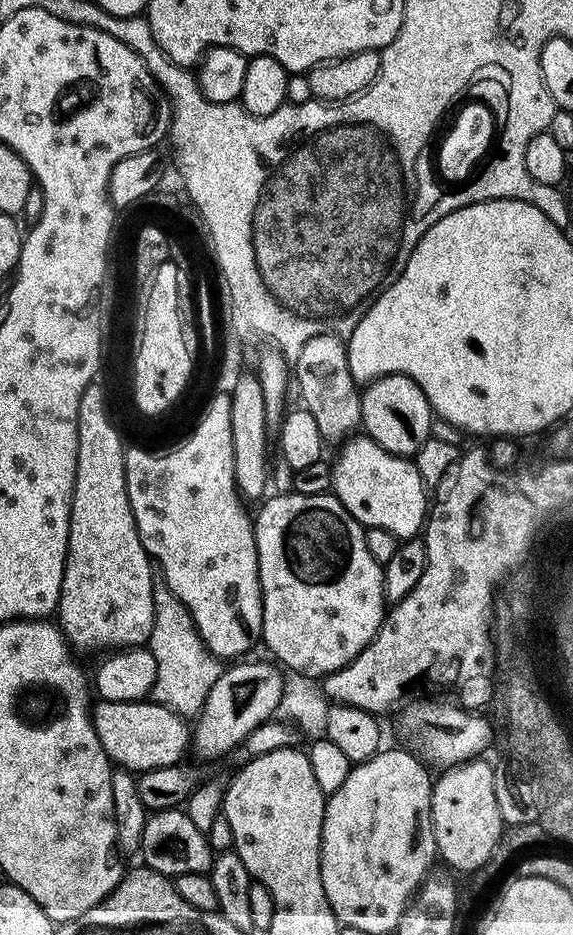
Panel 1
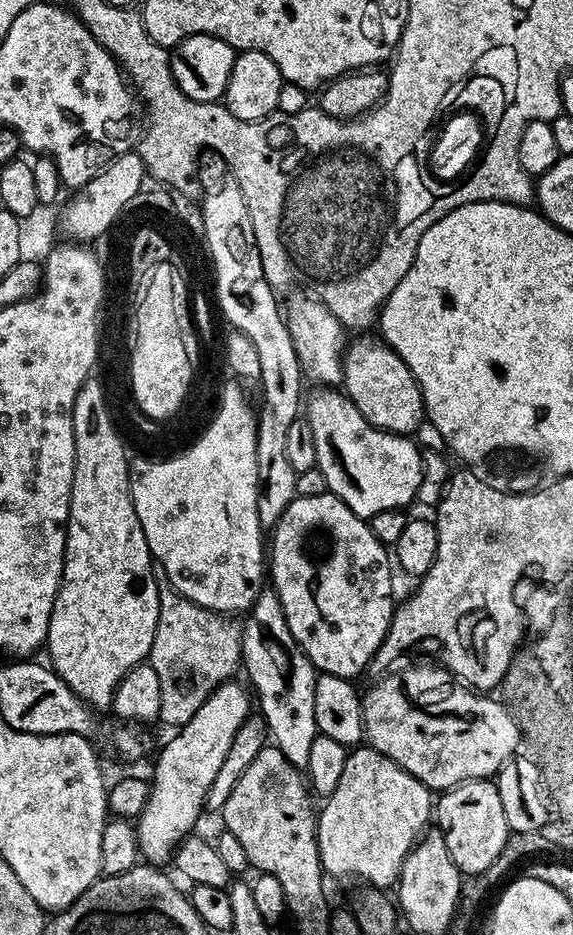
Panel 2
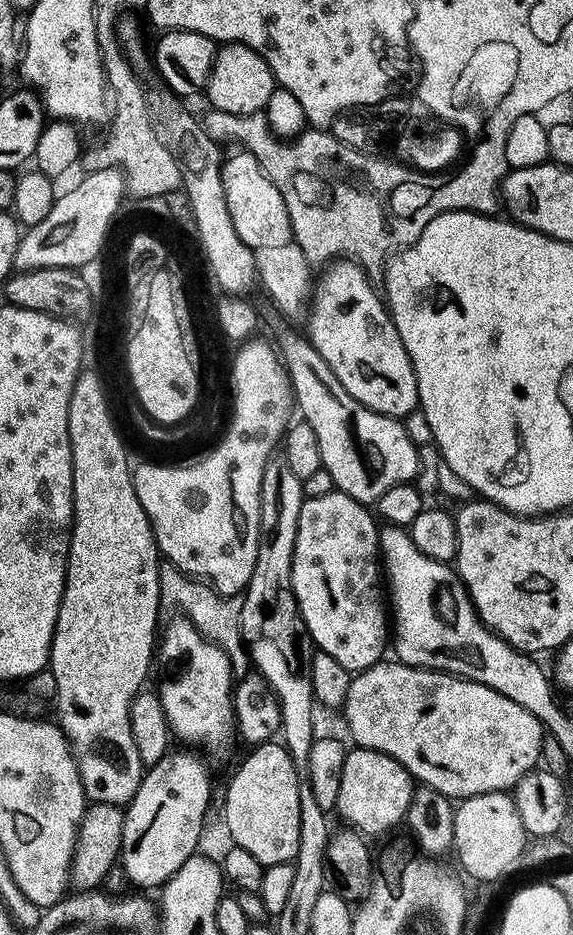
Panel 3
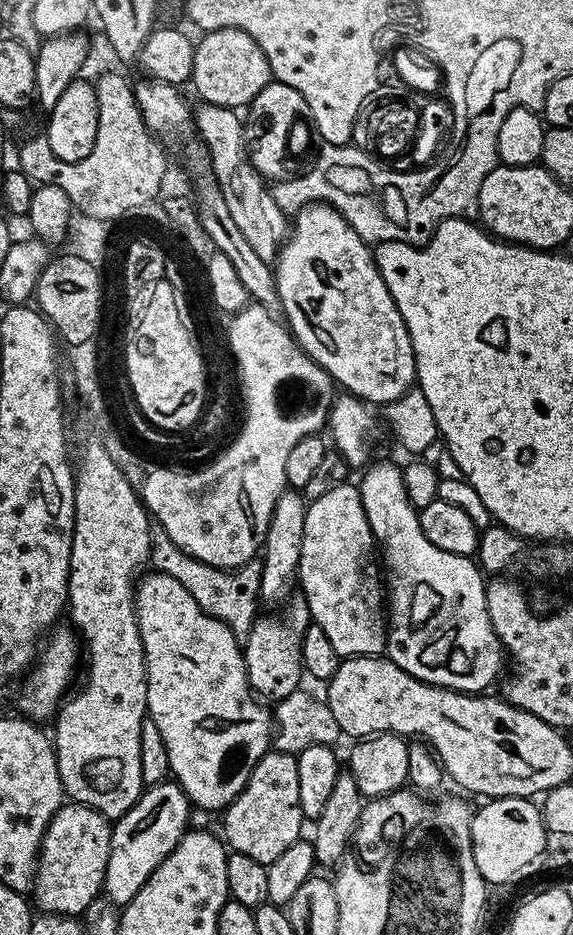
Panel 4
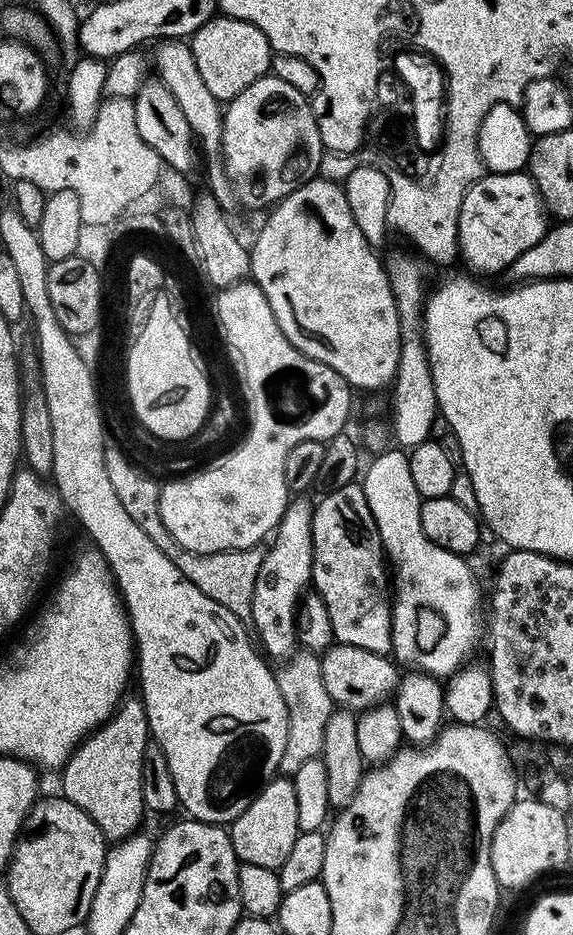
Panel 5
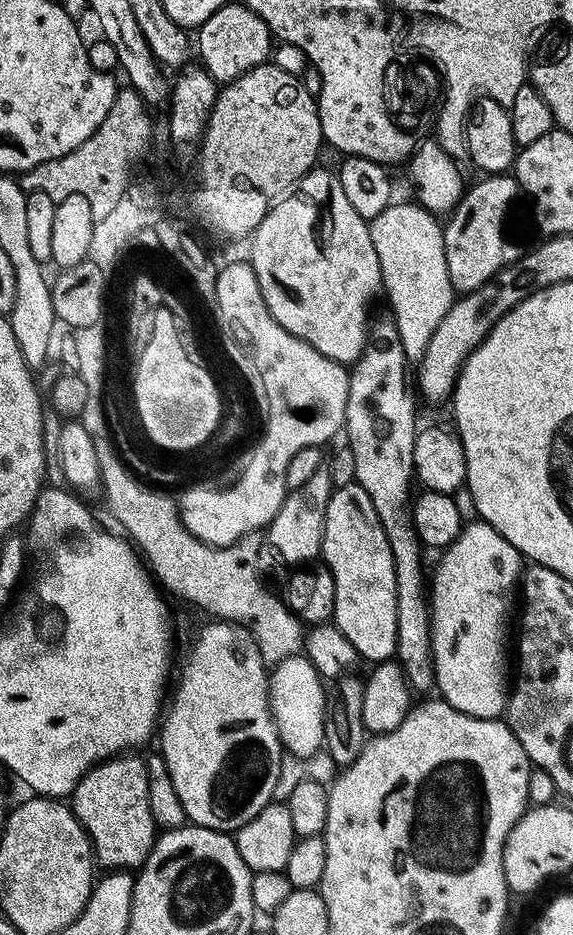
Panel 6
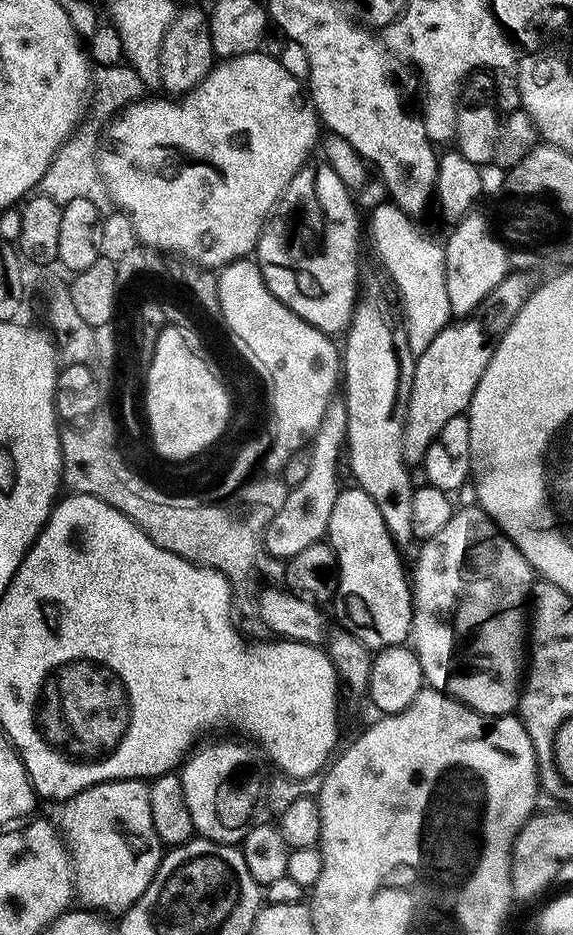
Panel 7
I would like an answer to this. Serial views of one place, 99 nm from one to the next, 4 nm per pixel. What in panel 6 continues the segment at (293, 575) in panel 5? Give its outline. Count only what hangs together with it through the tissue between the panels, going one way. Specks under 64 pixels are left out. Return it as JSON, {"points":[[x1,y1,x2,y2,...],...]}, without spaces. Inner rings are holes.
{"points":[[322,467,318,470,318,474,314,474,302,486,291,489,285,495,278,514,274,514,266,529,268,544,282,563,304,564,307,560,317,559,320,556,320,547,324,541,326,506,333,491,328,469]]}

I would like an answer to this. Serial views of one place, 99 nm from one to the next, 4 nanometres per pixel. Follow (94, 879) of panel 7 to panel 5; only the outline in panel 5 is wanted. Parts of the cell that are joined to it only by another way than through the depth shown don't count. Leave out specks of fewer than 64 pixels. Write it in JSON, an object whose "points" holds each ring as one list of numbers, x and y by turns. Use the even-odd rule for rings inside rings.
{"points":[[139,698,125,699,105,724,99,725,91,736,85,736,80,745,72,751,72,757,64,763,60,784,64,787,62,796,81,807,97,824,109,841,119,842,125,836,137,835,140,819,146,816,142,798,142,762,146,746,150,742,148,719,144,713,144,701]]}

